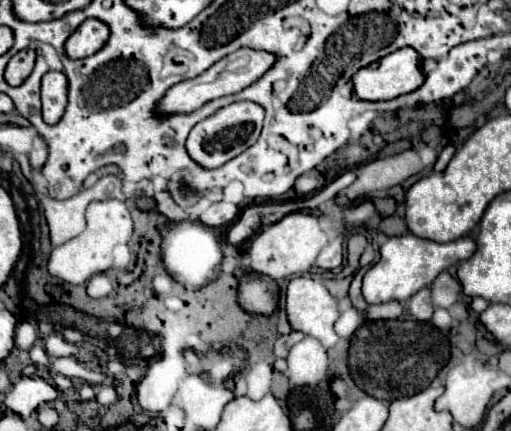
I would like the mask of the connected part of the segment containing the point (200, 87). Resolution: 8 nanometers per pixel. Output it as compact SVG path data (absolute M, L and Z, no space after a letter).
M240 48L240 50L224 56L220 62L216 62L212 68L208 68L200 76L174 84L166 92L166 96L158 102L158 110L166 112L166 114L194 112L214 98L222 98L222 96L242 92L244 88L248 88L248 84L254 84L260 76L264 76L264 72L268 72L268 68L272 68L274 62L276 62L276 56L272 56L272 52L260 52L260 50L254 50L254 48Z

